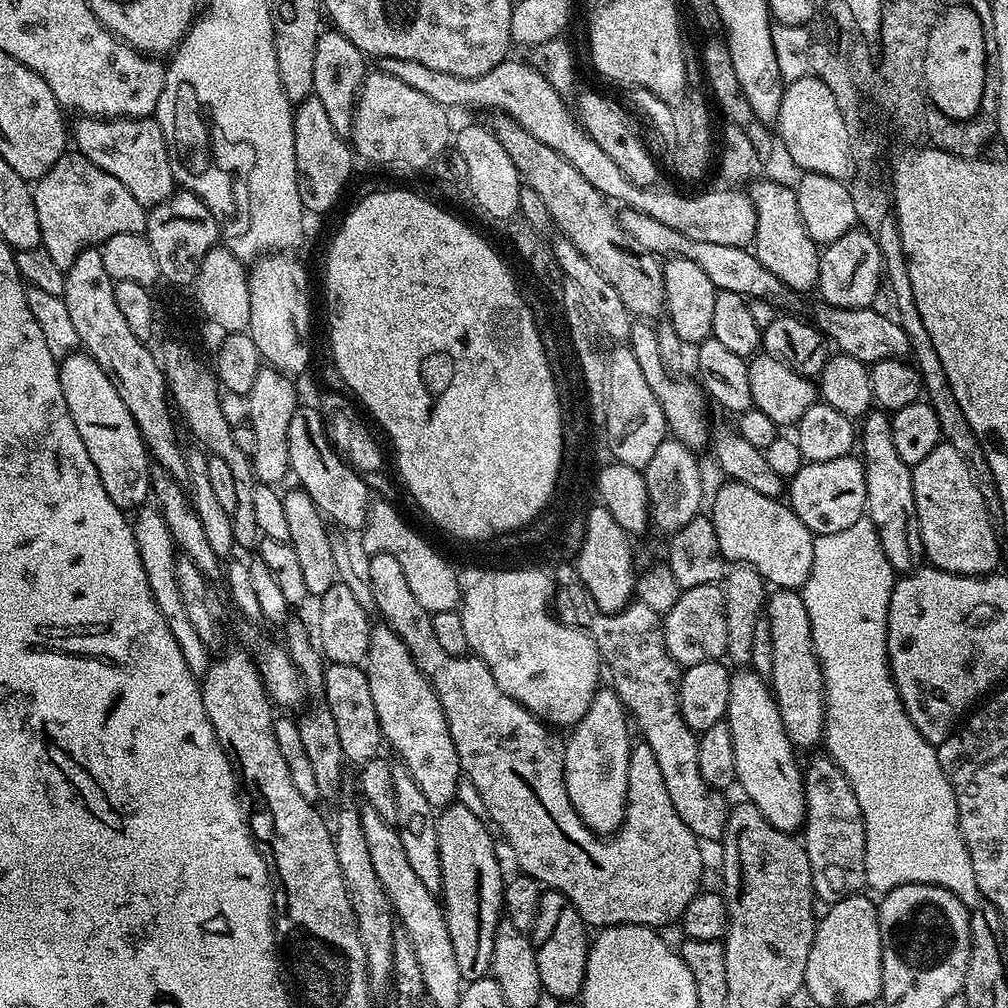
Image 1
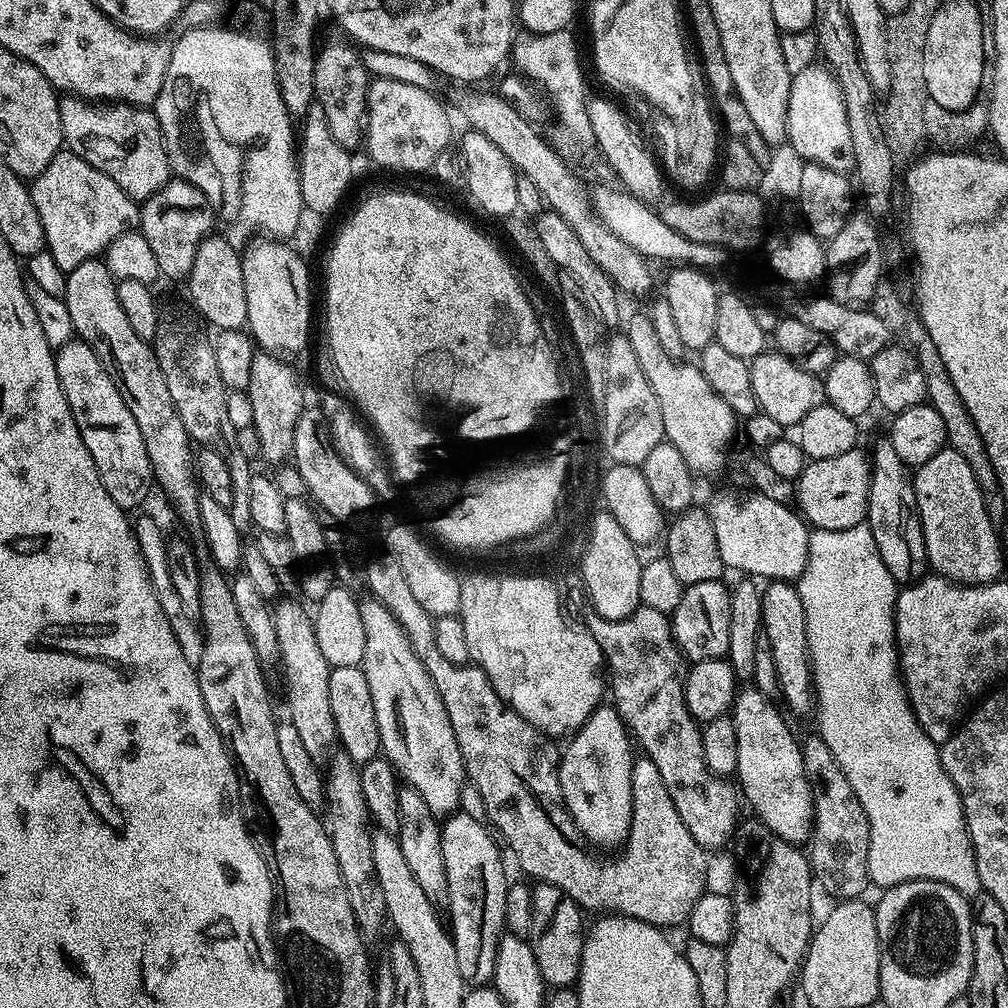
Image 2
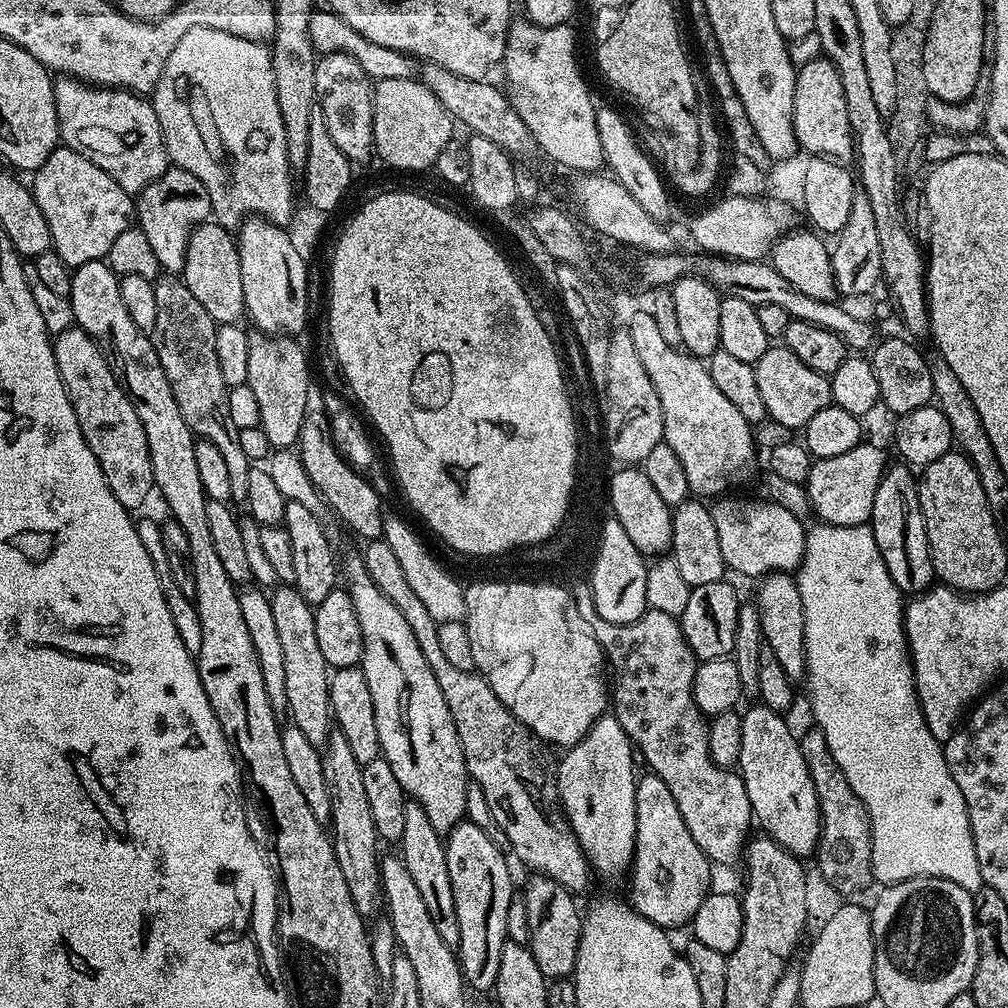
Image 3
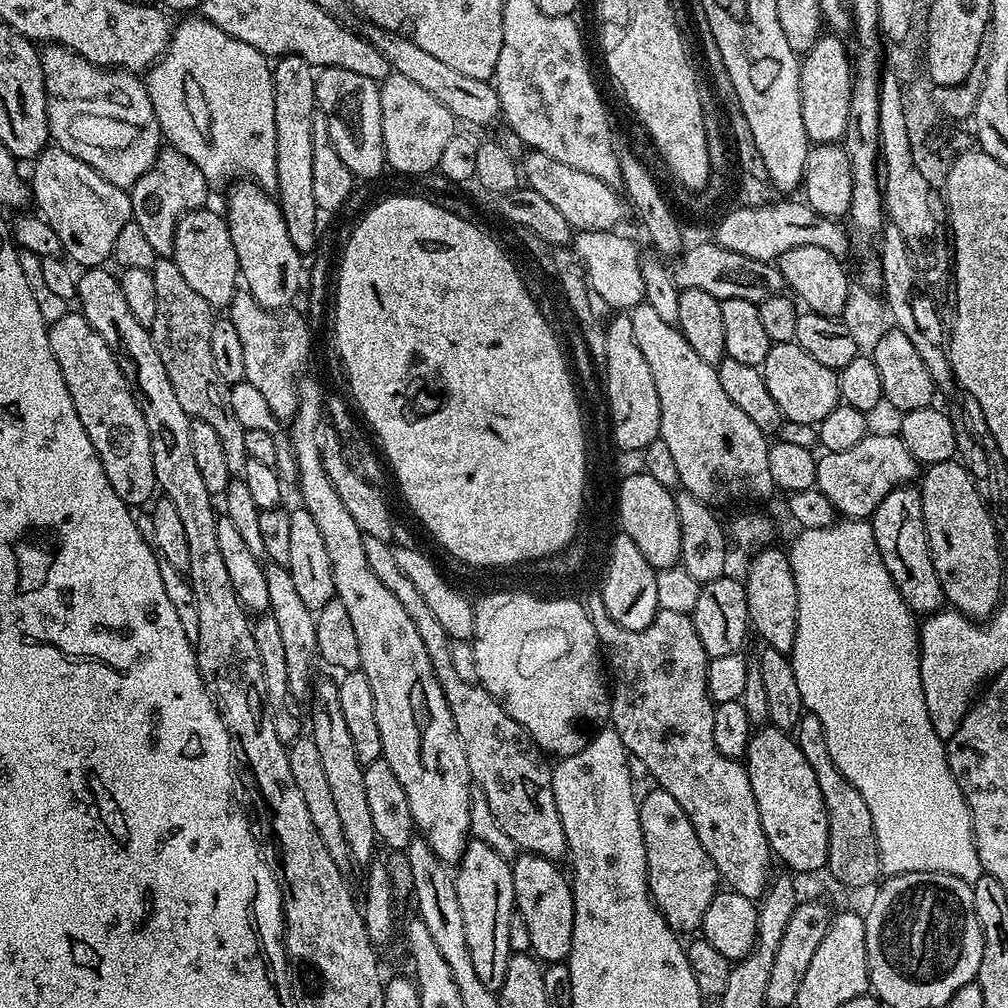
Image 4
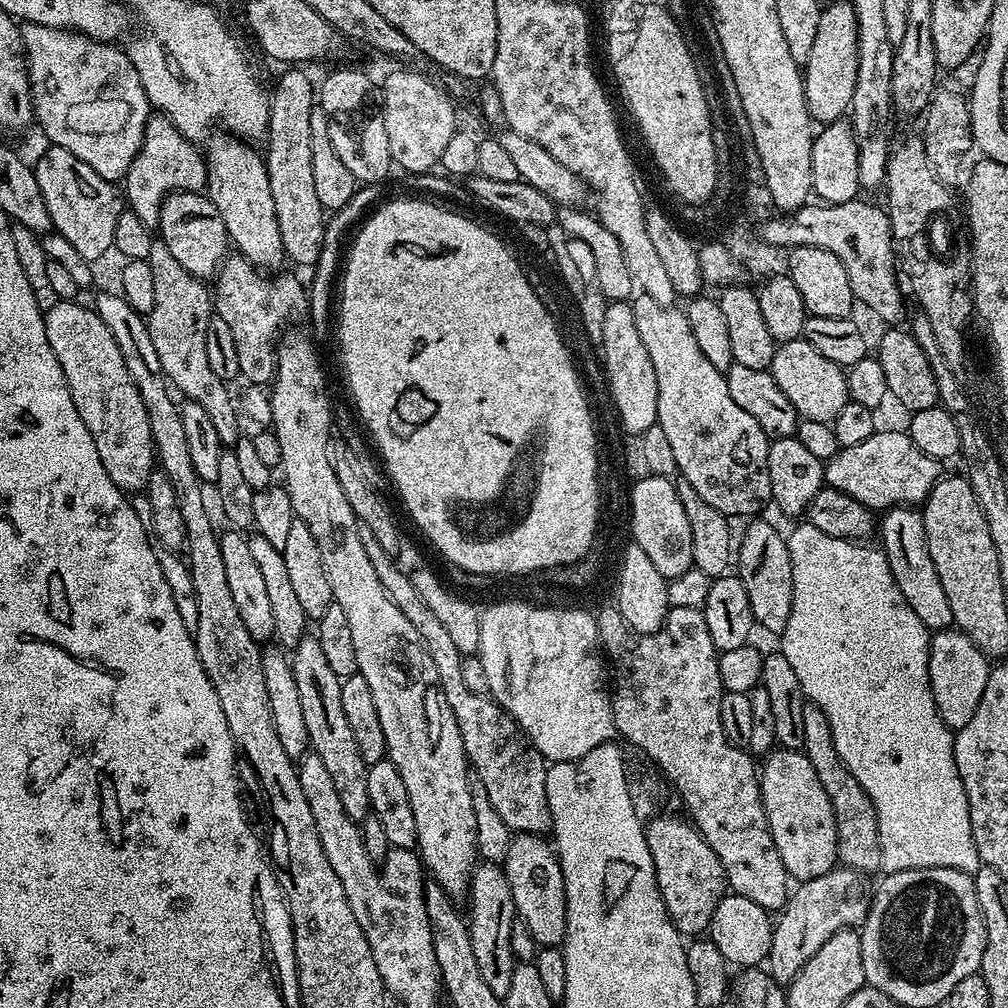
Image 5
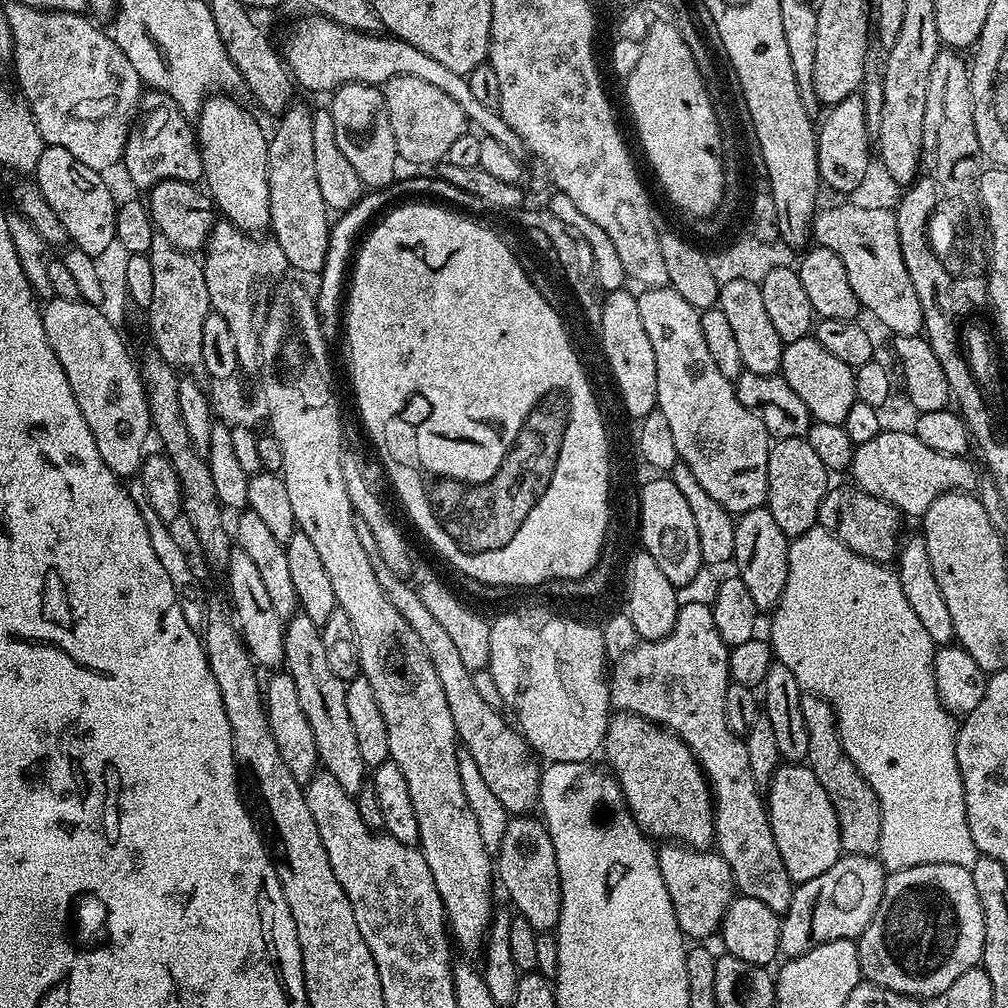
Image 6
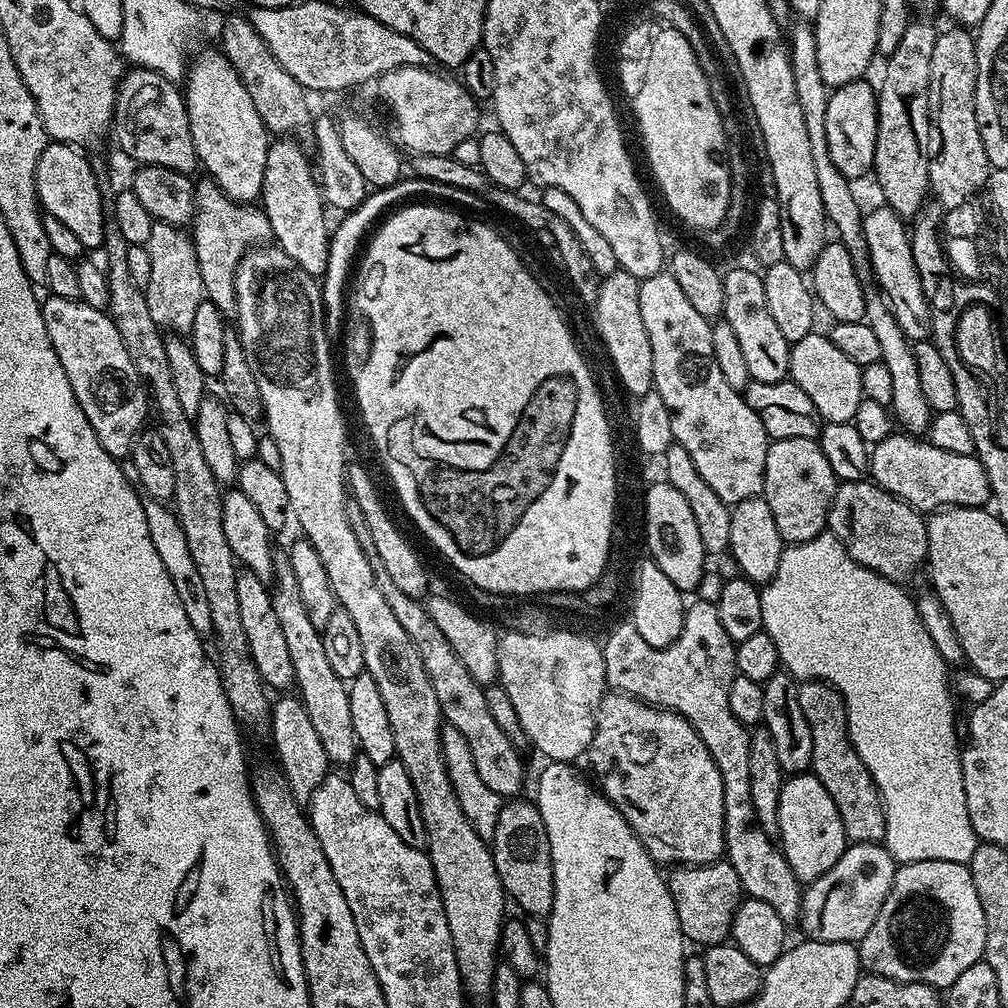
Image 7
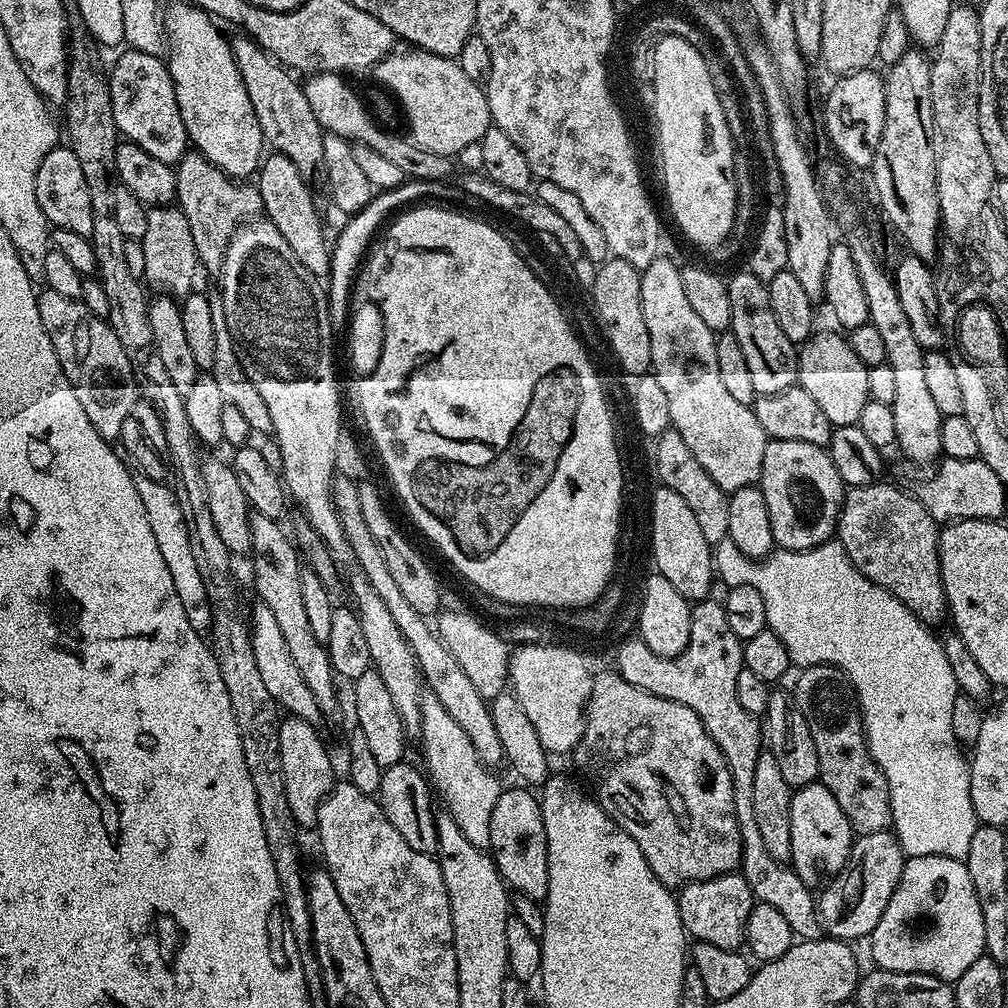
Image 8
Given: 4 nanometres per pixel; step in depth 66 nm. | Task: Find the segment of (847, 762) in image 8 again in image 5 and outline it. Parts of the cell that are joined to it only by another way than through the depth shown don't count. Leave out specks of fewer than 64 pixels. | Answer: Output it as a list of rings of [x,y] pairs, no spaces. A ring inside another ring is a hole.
[[[808,702],[802,710],[802,749],[806,758],[810,758],[810,766],[814,766],[814,774],[818,774],[818,782],[822,782],[822,790],[826,790],[826,798],[830,798],[830,806],[834,806],[834,822],[836,823],[836,859],[843,867],[852,868],[855,872],[881,871],[880,835],[878,834],[878,814],[874,802],[862,790],[858,778],[850,774],[850,770],[838,758],[838,750],[834,750],[834,738],[830,734],[830,722],[818,705]]]

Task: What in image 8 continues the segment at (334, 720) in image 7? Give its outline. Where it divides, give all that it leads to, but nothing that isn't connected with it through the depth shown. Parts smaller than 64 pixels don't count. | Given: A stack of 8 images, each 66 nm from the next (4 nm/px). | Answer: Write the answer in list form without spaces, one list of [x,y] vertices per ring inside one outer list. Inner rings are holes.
[[[257,512],[250,518],[250,538],[252,547],[252,580],[256,583],[259,603],[265,604],[274,614],[278,626],[282,629],[282,638],[290,649],[290,658],[294,658],[294,666],[298,666],[302,678],[306,678],[306,686],[318,698],[321,713],[337,711],[337,685],[332,685],[334,673],[325,644],[314,638],[314,629],[310,627],[310,617],[306,615],[306,605],[302,603],[302,556],[294,543],[293,537],[280,529],[279,519],[271,520]]]

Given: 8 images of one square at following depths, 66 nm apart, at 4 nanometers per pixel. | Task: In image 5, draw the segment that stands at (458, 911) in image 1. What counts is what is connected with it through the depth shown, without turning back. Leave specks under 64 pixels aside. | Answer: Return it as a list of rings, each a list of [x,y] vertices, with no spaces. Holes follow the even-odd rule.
[[[480,862],[476,865],[476,871],[472,878],[472,887],[470,889],[470,901],[472,900],[472,916],[467,917],[468,933],[470,942],[474,942],[474,958],[478,961],[478,970],[482,974],[486,986],[494,990],[494,994],[501,998],[510,990],[510,981],[518,963],[510,950],[510,926],[518,919],[514,898],[510,894],[510,882],[506,882],[506,874],[503,867],[498,864]]]

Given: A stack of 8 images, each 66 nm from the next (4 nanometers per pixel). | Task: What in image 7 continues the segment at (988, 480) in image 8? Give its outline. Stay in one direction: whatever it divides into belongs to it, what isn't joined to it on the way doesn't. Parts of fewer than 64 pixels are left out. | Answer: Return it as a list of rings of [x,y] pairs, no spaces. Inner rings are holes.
[[[893,434],[878,442],[870,452],[870,476],[882,490],[904,500],[921,514],[931,514],[942,508],[983,508],[992,495],[983,462],[977,455],[950,454],[950,450],[938,450],[938,446],[929,444],[927,439],[912,434]]]

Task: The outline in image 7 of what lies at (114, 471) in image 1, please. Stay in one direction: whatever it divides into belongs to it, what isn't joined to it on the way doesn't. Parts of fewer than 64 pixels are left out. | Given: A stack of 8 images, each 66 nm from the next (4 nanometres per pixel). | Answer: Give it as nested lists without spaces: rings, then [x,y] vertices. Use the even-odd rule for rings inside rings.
[[[48,294],[43,297],[40,309],[54,354],[58,354],[62,370],[66,370],[66,378],[70,378],[70,390],[74,390],[78,406],[82,406],[90,426],[94,426],[102,450],[117,458],[127,457],[145,427],[144,411],[149,411],[150,400],[134,370],[126,342],[118,334],[118,326],[114,326],[107,311],[94,310],[94,306],[81,299],[67,300]]]

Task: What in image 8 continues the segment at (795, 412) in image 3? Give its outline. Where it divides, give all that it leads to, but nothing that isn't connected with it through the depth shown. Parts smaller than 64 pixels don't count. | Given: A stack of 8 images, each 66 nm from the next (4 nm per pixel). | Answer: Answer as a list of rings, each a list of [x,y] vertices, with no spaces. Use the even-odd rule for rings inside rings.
[[[813,331],[809,340],[805,340],[803,344],[799,345],[799,387],[804,388],[806,394],[810,394],[810,398],[814,398],[814,402],[818,402],[822,414],[826,414],[826,418],[830,418],[830,422],[835,427],[841,428],[842,426],[856,424],[858,422],[858,414],[862,414],[862,406],[866,406],[866,402],[869,399],[868,391],[866,390],[866,374],[869,368],[864,365],[862,358],[858,358],[858,354],[854,354],[854,350],[848,345],[847,339],[839,331],[836,331],[837,333],[820,331]]]

